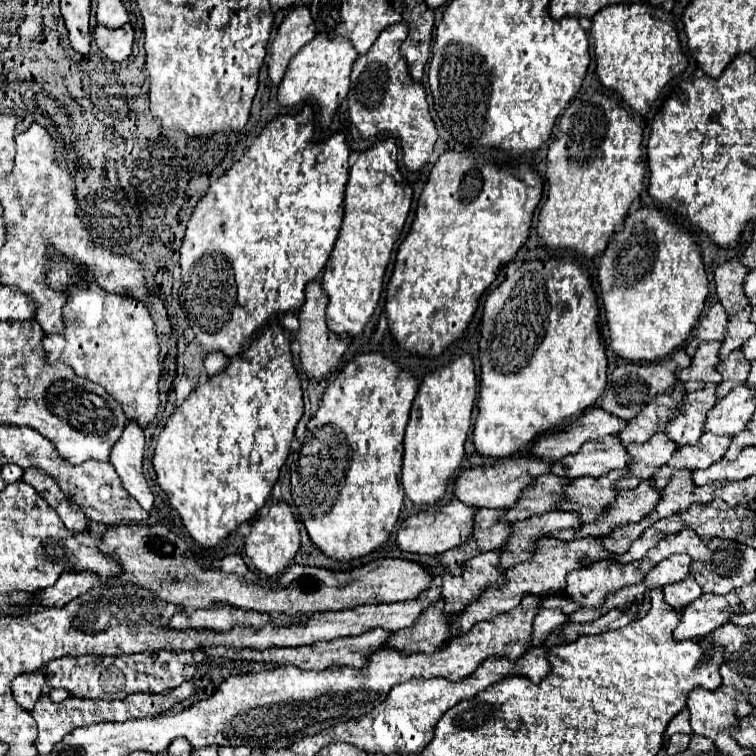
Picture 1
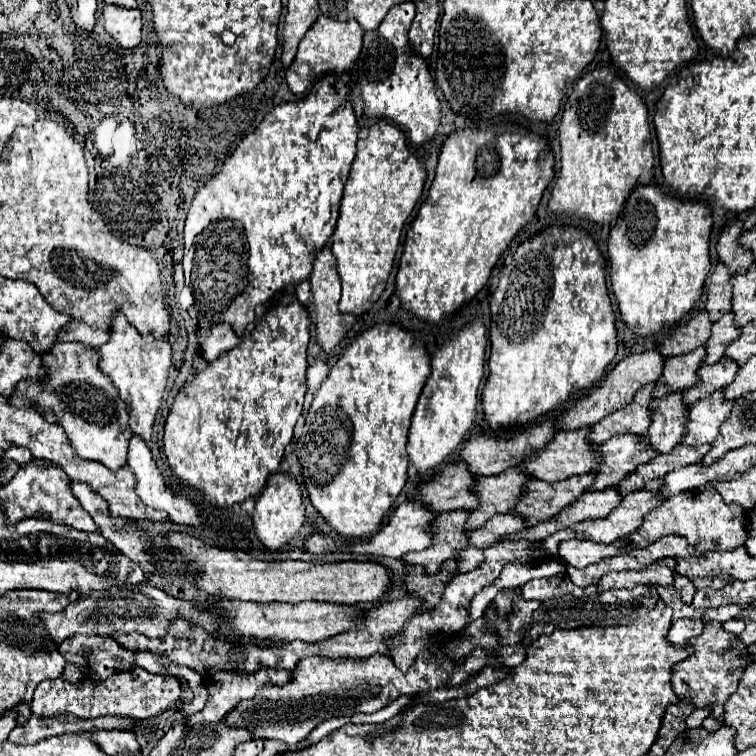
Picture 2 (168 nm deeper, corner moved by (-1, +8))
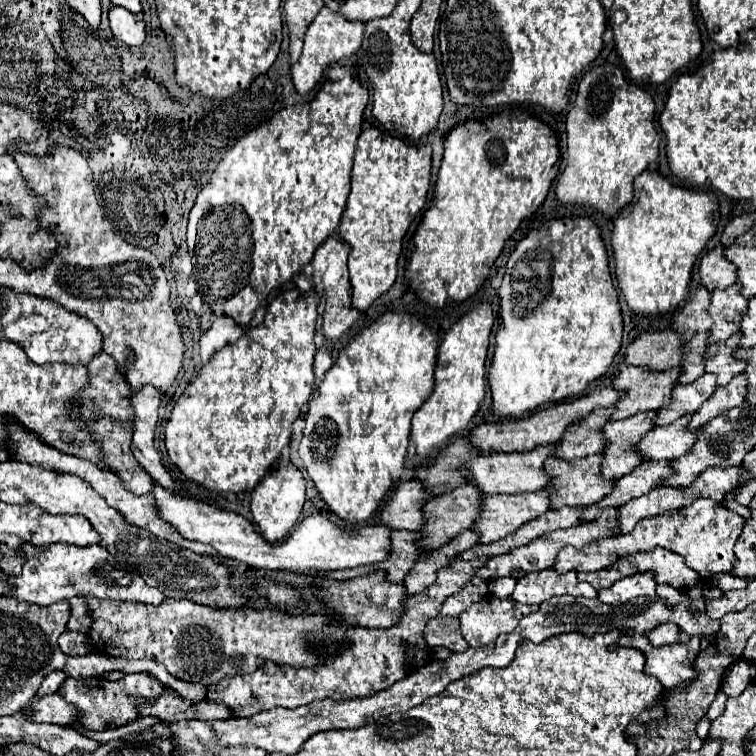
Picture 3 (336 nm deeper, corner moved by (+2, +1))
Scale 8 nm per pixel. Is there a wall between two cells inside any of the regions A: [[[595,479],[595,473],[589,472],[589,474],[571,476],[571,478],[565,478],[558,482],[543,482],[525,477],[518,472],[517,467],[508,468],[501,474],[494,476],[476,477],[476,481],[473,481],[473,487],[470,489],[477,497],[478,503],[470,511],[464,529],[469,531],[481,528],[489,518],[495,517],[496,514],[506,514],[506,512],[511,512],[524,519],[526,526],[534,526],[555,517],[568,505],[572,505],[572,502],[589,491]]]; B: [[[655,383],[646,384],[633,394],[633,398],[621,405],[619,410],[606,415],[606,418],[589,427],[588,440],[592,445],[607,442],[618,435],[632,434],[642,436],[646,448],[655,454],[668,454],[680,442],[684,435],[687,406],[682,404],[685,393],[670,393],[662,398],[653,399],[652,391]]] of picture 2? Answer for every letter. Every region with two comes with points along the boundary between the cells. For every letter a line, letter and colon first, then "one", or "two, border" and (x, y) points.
A: two, border (531, 479), (523, 484), (519, 498), (510, 508), (511, 511)
B: two, border (652, 398), (648, 402), (648, 426), (642, 436)

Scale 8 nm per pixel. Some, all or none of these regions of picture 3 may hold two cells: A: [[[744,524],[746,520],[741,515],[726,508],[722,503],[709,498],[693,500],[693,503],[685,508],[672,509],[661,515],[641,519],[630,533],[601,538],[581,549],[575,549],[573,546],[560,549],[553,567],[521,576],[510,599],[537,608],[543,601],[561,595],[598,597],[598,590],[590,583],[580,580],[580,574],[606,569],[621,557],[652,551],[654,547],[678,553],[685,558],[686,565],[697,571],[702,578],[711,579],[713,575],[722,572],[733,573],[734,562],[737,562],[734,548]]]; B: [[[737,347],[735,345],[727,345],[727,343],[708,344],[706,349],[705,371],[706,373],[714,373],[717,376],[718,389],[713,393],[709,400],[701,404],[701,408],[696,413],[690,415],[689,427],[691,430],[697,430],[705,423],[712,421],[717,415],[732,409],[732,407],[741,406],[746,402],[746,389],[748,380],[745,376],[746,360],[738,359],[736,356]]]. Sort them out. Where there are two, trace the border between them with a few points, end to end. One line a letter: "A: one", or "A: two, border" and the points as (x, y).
A: two, border (552, 568), (559, 573), (574, 570), (579, 574)
B: two, border (743, 372), (741, 371), (736, 374), (727, 384), (718, 386)

